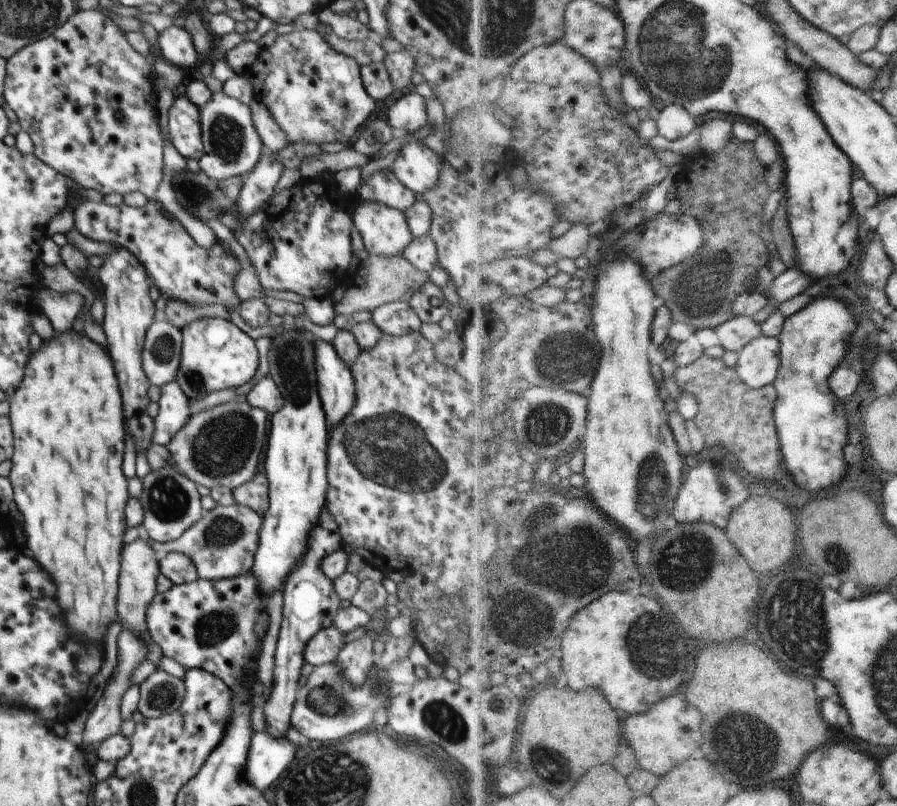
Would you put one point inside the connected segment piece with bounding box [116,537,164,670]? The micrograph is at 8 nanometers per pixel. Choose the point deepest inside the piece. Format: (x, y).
(139, 568)

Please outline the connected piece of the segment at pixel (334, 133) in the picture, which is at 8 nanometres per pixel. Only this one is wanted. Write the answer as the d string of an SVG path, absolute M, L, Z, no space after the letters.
M295 29L288 34L277 35L273 44L261 49L244 76L252 84L257 100L268 108L276 124L284 130L291 142L309 140L312 144L323 146L328 142L334 144L343 141L344 144L352 146L352 136L360 132L360 126L376 108L376 100L366 92L362 84L359 64L354 58L336 52L328 44L326 36L322 36L317 29Z

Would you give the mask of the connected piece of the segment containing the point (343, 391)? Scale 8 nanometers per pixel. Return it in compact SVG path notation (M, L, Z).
M318 337L314 339L314 360L318 376L318 394L324 409L327 429L336 428L354 408L356 388L349 369L337 357L332 344Z

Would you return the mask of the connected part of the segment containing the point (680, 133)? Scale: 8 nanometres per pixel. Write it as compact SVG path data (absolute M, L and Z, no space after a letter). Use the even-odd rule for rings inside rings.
M666 105L660 112L657 124L659 134L672 142L690 136L699 127L696 117L680 105Z

